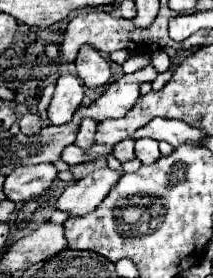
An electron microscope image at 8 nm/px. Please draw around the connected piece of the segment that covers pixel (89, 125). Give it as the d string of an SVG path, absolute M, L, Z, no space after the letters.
M83 120L81 122L81 128L79 128L79 134L77 134L77 140L75 140L75 146L87 150L95 144L93 136L95 136L95 128L97 128L97 122L93 120Z

